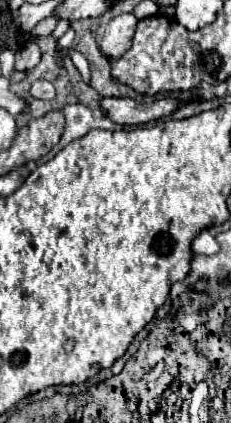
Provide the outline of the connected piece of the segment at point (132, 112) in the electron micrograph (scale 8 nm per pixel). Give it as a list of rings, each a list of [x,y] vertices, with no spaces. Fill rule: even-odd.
[[[104,97],[100,101],[104,113],[118,125],[146,125],[152,121],[158,121],[162,117],[172,115],[182,103],[174,97],[156,99],[152,103],[138,103],[134,99],[116,99],[116,97]]]

